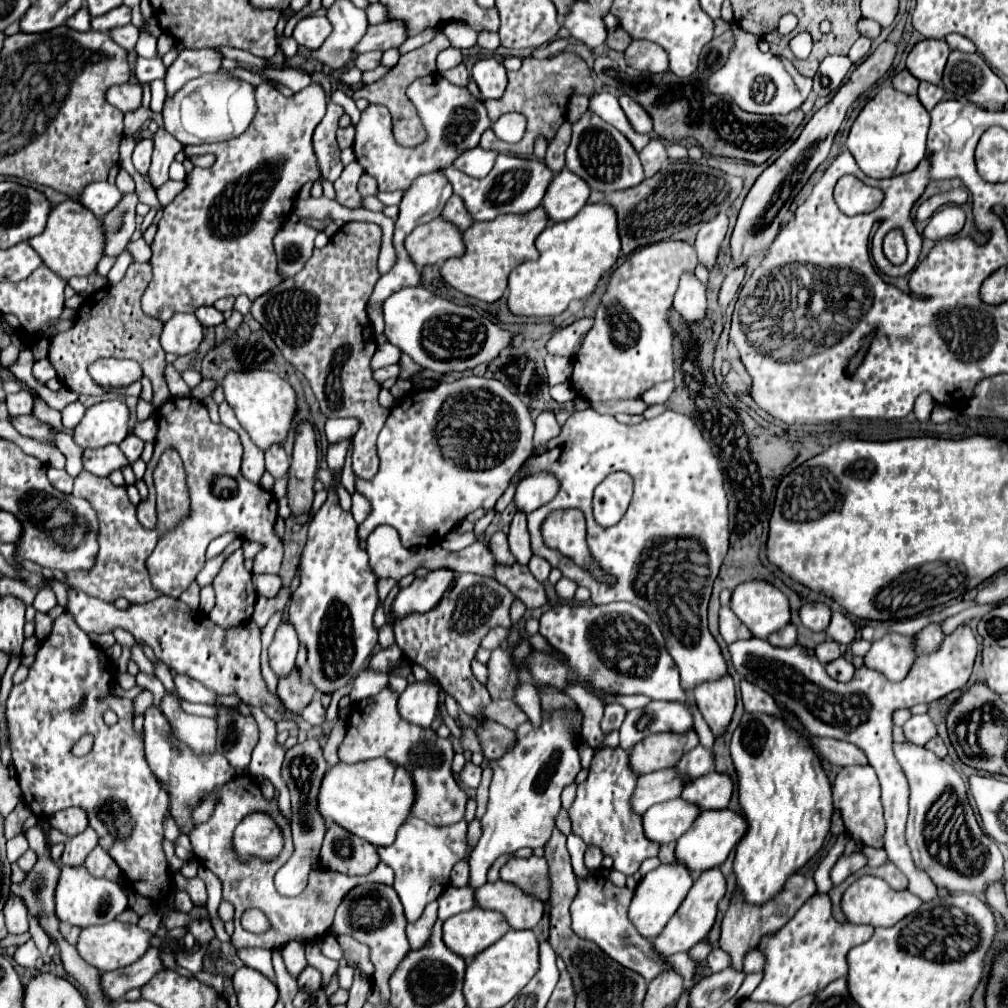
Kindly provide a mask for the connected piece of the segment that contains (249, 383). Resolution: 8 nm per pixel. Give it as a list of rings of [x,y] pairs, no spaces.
[[[228,371],[222,379],[222,389],[226,403],[234,409],[236,419],[246,429],[254,445],[264,449],[272,443],[284,443],[296,411],[296,395],[288,381],[280,379],[272,371]]]

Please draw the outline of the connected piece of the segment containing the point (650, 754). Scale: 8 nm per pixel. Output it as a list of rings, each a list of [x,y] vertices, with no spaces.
[[[690,729],[686,733],[656,733],[640,741],[632,749],[632,769],[642,773],[660,771],[666,767],[672,767],[680,761],[682,755],[686,755],[692,747],[698,745],[698,735]]]

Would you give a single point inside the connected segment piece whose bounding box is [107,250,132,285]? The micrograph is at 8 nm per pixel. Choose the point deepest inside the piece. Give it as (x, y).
(124, 260)

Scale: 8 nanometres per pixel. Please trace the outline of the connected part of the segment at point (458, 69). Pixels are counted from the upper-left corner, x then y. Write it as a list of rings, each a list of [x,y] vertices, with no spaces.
[[[460,63],[448,71],[442,71],[440,75],[444,75],[454,85],[466,85],[468,83],[468,69],[464,67],[464,63]]]

